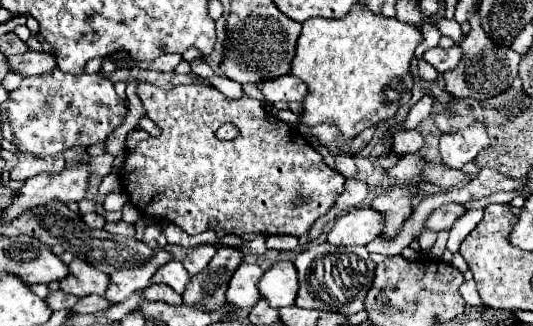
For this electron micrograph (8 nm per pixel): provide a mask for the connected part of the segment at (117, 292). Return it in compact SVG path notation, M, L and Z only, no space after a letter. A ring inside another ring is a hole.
M157 248L155 252L157 254L141 268L119 270L119 272L109 274L109 286L103 294L103 298L109 302L121 302L121 300L129 298L129 294L151 286L151 276L157 272L157 268L163 266L165 262L173 260L173 256L165 248Z

